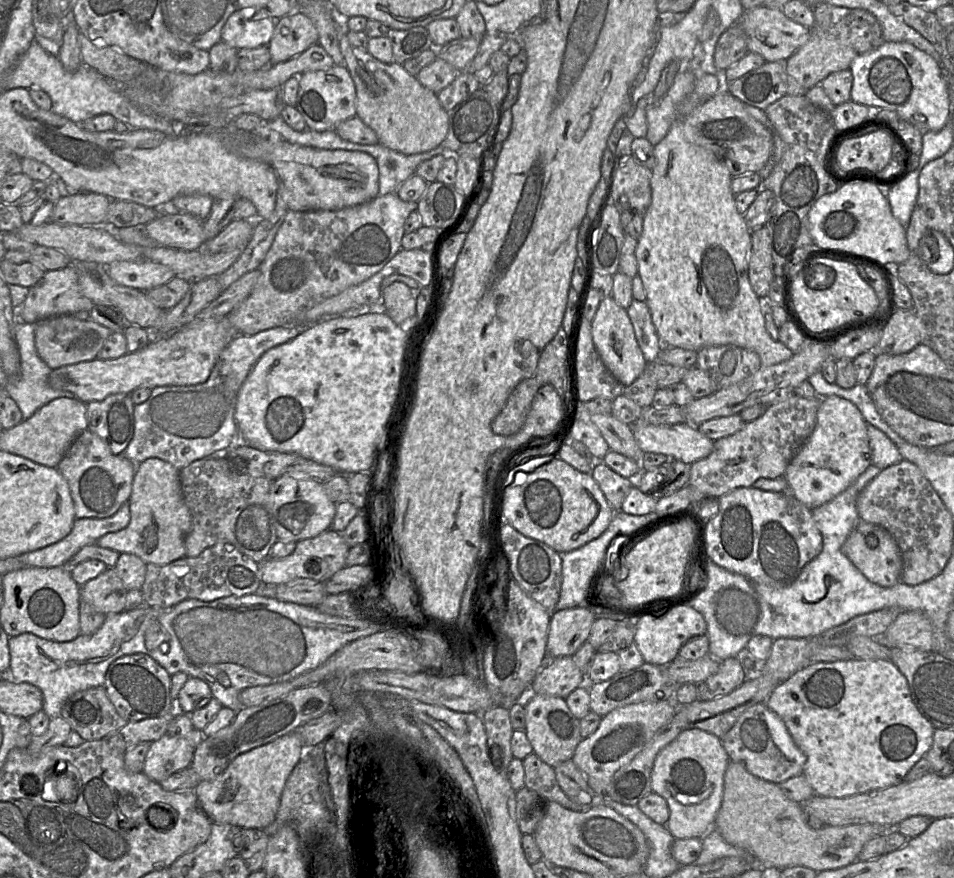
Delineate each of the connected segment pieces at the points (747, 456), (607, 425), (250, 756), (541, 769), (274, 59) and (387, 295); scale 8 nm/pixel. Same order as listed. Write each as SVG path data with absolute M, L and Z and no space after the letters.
M791 394L786 400L769 406L759 418L745 423L736 433L714 441L711 454L690 465L688 484L692 486L692 505L697 506L708 499L718 499L735 488L752 487L759 478L776 479L784 476L789 463L815 429L821 401L822 398L817 395L804 398Z
M594 414L587 420L597 427L611 451L633 460L641 460L643 452L635 440L631 425L619 421L611 414Z
M290 732L239 754L222 773L211 780L199 781L194 788L201 808L212 822L240 828L264 829L270 826L275 821L286 781L305 751L302 736Z
M535 753L523 760L525 787L535 791L548 801L555 801L573 811L587 811L574 803L559 786L554 768L543 762Z
M293 12L276 20L273 36L267 45L271 65L298 56L318 43L318 31L312 20L300 12Z
M393 282L382 291L386 314L398 325L416 314L416 299L403 282Z

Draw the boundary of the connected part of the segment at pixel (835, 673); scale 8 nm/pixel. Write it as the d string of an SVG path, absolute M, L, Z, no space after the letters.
M852 657L848 660L837 662L810 663L794 673L786 681L781 682L768 696L765 704L784 722L794 743L803 754L805 754L806 762L803 766L802 775L806 777L811 785L815 793L814 795L822 797L844 798L896 785L900 783L909 770L926 755L933 742L935 728L917 708L912 699L905 677L890 660L864 660Z

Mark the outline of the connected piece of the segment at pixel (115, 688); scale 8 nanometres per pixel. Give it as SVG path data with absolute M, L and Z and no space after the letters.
M131 654L115 660L108 668L104 688L118 714L128 722L163 717L175 712L170 695L171 675L146 654Z

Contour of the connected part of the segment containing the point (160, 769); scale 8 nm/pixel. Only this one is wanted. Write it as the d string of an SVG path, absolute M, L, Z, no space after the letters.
M165 734L151 742L145 757L143 773L160 784L173 773L189 767L195 747L186 739Z

